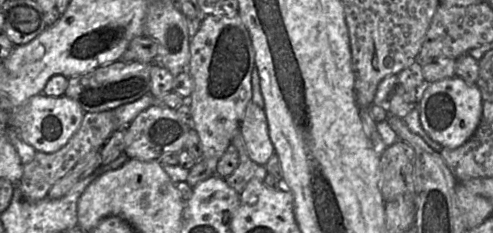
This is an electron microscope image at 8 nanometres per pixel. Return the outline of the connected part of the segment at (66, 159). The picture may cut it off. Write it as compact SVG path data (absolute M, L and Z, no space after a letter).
M113 111L84 113L79 129L65 146L53 153L37 152L32 161L23 165L22 177L17 187L24 199L37 202L46 198L54 184L65 177L88 154L100 151L116 130Z

